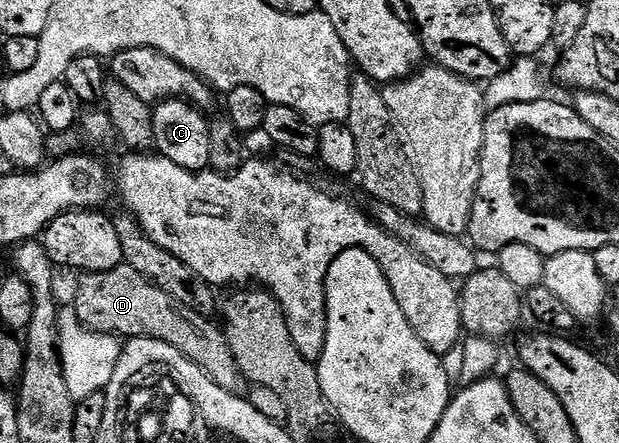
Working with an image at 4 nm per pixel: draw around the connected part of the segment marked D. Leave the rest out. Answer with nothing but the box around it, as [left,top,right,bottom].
[71,263,249,397]

